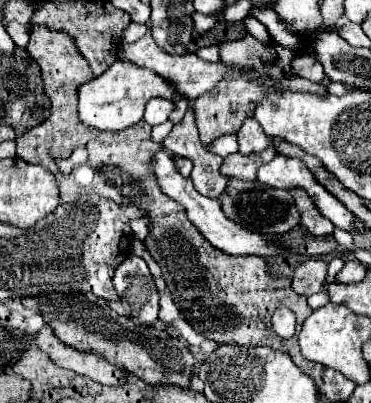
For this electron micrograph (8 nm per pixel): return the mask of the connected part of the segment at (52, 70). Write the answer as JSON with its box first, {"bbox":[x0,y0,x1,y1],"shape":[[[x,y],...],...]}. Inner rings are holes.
{"bbox":[16,26,324,386],"shape":[[[34,26],[30,34],[30,42],[26,46],[28,54],[42,68],[44,92],[52,102],[50,116],[36,128],[28,130],[24,136],[16,138],[18,158],[30,164],[40,164],[56,176],[60,186],[62,202],[70,202],[70,196],[84,194],[100,194],[118,206],[136,206],[146,212],[148,218],[148,236],[144,240],[146,250],[162,268],[164,280],[176,302],[178,310],[184,314],[186,322],[200,332],[204,338],[214,340],[218,344],[238,344],[238,346],[270,346],[274,350],[282,350],[292,356],[292,360],[310,374],[320,386],[320,378],[324,372],[322,364],[308,362],[298,348],[298,340],[280,338],[270,324],[270,318],[276,308],[286,306],[296,314],[296,330],[300,330],[302,322],[312,314],[306,298],[296,294],[290,288],[290,278],[272,278],[266,272],[266,262],[260,256],[234,256],[214,248],[202,234],[190,224],[180,204],[172,202],[160,188],[154,174],[148,168],[152,154],[160,150],[160,144],[150,140],[150,124],[140,120],[136,126],[128,126],[124,130],[96,130],[84,126],[76,114],[76,90],[80,84],[92,80],[92,72],[88,62],[76,50],[72,38],[62,32],[48,30],[44,26]],[[84,146],[88,150],[88,160],[80,166],[74,166],[68,176],[64,176],[56,168],[56,158],[68,158],[74,148]]]}

